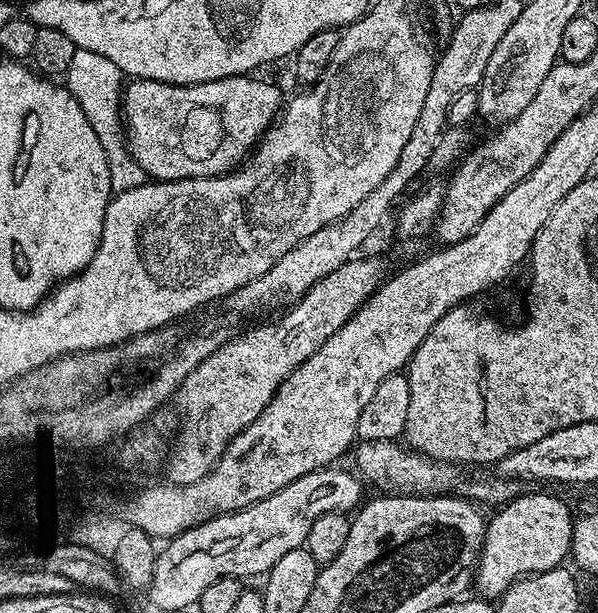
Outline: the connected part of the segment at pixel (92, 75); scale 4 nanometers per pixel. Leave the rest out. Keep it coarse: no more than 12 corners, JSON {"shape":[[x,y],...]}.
{"shape":[[75,48],[64,74],[115,193],[147,183],[124,139],[120,66]]}

